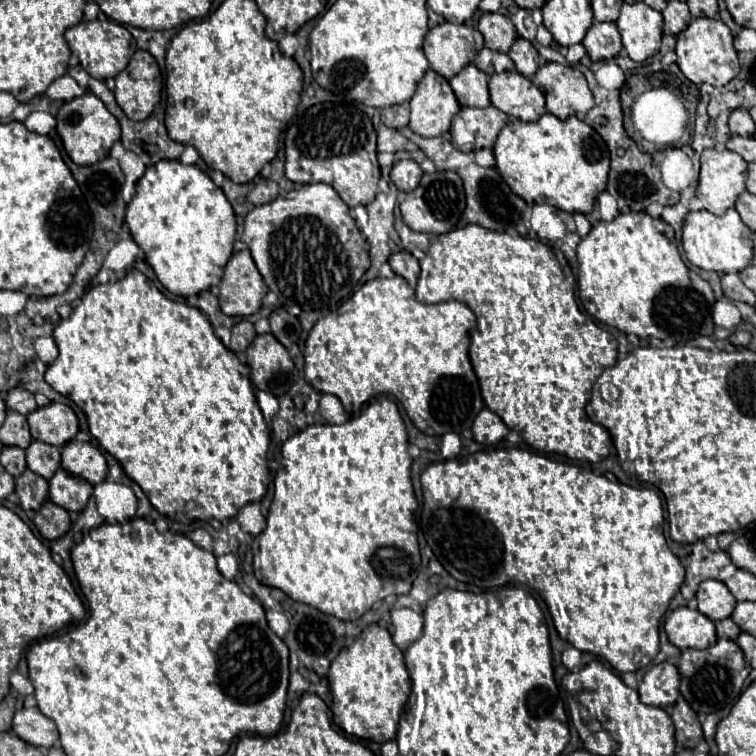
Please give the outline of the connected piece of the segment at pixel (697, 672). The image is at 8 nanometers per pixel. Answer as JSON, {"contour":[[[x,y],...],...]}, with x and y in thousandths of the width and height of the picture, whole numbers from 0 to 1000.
{"contour":[[[962,844],[948,847],[948,852],[935,860],[909,857],[901,862],[896,876],[896,884],[901,892],[901,918],[922,944],[940,944],[940,942],[956,939],[959,934],[972,931],[972,926],[978,923],[983,902],[993,889],[993,881],[983,876],[978,886],[967,884],[967,868],[972,862],[978,862],[978,854]]]}

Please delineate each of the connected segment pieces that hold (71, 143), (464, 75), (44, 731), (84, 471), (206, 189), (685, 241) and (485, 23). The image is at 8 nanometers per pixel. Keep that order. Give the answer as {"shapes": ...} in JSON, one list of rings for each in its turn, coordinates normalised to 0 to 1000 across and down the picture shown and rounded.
{"shapes":[[[[110,124],[104,130],[97,130],[94,135],[86,135],[78,143],[73,159],[75,159],[75,177],[86,193],[86,201],[104,220],[118,220],[136,212],[144,204],[149,188],[155,188],[160,180],[155,156],[144,151],[139,138],[126,124]]],[[[618,85],[604,101],[594,106],[594,111],[610,140],[647,140],[644,98],[636,95],[628,85]]],[[[52,937],[25,939],[17,950],[17,968],[28,979],[38,981],[41,987],[49,987],[57,992],[73,987],[73,981],[78,976],[73,955],[65,952],[60,944],[54,944]]],[[[94,582],[81,593],[81,619],[112,632],[123,643],[136,638],[142,630],[142,611],[136,601],[126,590],[104,582]]],[[[213,212],[194,220],[181,257],[168,270],[165,294],[210,373],[234,392],[255,392],[287,378],[308,336],[311,280],[292,249],[261,220]]],[[[972,275],[962,278],[956,286],[946,286],[935,278],[922,278],[922,280],[911,280],[906,288],[901,323],[906,331],[906,341],[917,352],[927,357],[943,357],[948,362],[962,362],[962,360],[980,360],[985,352],[993,349],[996,341],[993,315],[996,315],[993,304],[983,296]]],[[[639,19],[634,24],[631,32],[634,42],[642,50],[642,61],[647,66],[657,66],[657,69],[671,69],[676,63],[676,58],[684,53],[684,40],[676,29],[673,21],[665,19]]]]}

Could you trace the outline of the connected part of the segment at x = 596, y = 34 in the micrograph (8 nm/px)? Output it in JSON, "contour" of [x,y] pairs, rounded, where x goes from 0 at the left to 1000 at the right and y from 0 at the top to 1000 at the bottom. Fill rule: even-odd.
{"contour":[[[784,29],[771,50],[771,61],[784,82],[800,82],[821,69],[821,48],[811,29]]]}

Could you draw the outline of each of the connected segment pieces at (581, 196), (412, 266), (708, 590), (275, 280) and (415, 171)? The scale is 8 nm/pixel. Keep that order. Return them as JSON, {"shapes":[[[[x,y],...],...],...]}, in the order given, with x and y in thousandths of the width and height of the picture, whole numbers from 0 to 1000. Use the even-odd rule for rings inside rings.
{"shapes":[[[[724,148],[710,161],[676,156],[663,172],[652,201],[663,235],[668,235],[679,257],[692,262],[700,272],[726,270],[755,283],[779,283],[803,243],[803,190],[782,167],[761,153],[739,159]]],[[[536,331],[525,333],[525,336],[517,336],[515,349],[517,349],[522,362],[536,368],[541,373],[541,378],[549,381],[552,368],[554,368],[554,347],[552,347],[552,341],[546,341],[546,336],[541,336]]],[[[951,767],[927,770],[919,791],[925,796],[925,810],[933,812],[935,817],[940,817],[943,823],[964,817],[975,799],[975,794],[964,783],[964,778]]],[[[430,242],[401,243],[396,251],[372,257],[361,267],[332,278],[324,286],[319,317],[329,325],[351,376],[358,386],[366,389],[366,394],[372,394],[377,407],[396,405],[398,410],[440,413],[467,389],[478,365],[488,354],[488,336],[480,331],[480,310],[470,299],[470,291],[462,283],[462,272]]],[[[528,212],[517,225],[517,238],[530,254],[546,254],[554,246],[557,233],[560,225],[549,212]]]]}

